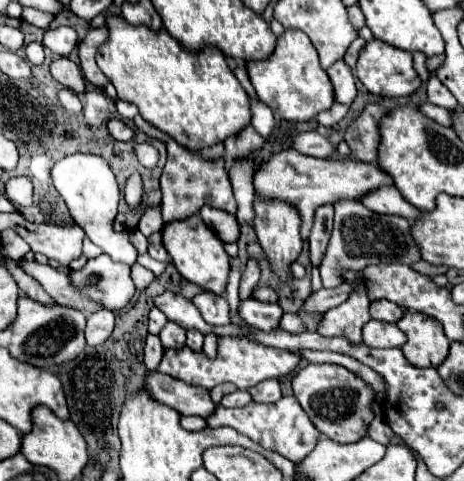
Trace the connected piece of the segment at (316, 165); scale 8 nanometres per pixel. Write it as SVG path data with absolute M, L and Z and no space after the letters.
M293 147L273 153L255 173L253 173L253 187L259 199L273 199L291 203L301 215L301 237L303 241L309 239L313 225L315 209L325 203L335 203L339 199L359 199L367 191L373 191L381 185L393 185L391 177L383 173L377 165L369 165L363 161L353 159L315 159L301 155Z

